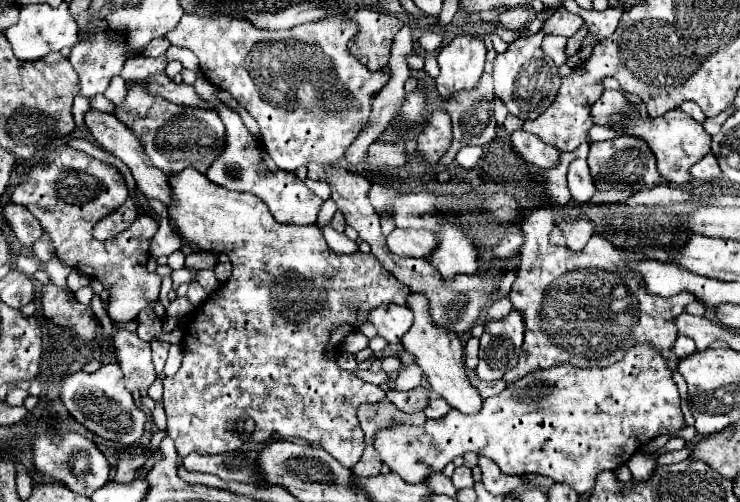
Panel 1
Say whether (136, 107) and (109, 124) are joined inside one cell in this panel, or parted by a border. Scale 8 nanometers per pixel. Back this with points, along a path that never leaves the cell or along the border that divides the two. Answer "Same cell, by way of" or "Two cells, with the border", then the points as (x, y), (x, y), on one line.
Two cells, with the border (115, 114), (120, 120), (124, 121), (124, 124), (128, 125), (128, 128), (132, 129), (132, 132), (136, 133), (145, 149)

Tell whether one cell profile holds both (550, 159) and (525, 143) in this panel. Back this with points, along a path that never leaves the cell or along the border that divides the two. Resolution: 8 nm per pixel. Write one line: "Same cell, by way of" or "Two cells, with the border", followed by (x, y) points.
Same cell, by way of (528, 153)

